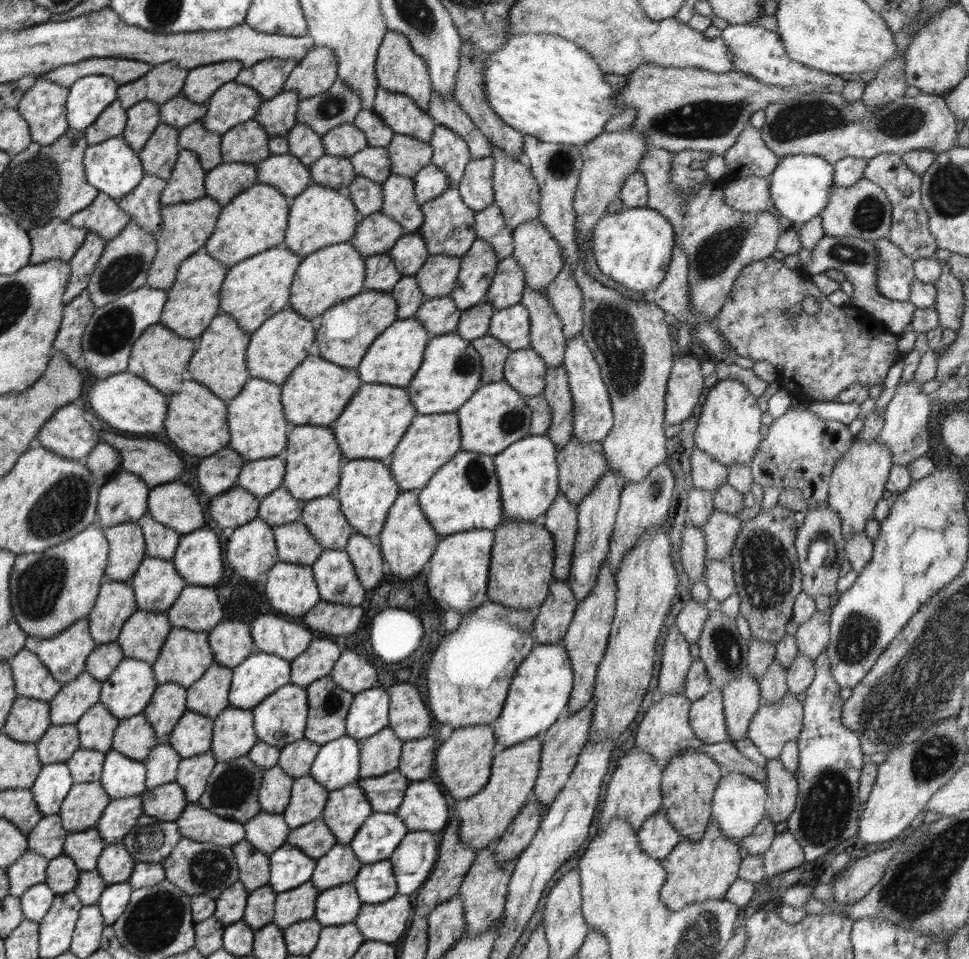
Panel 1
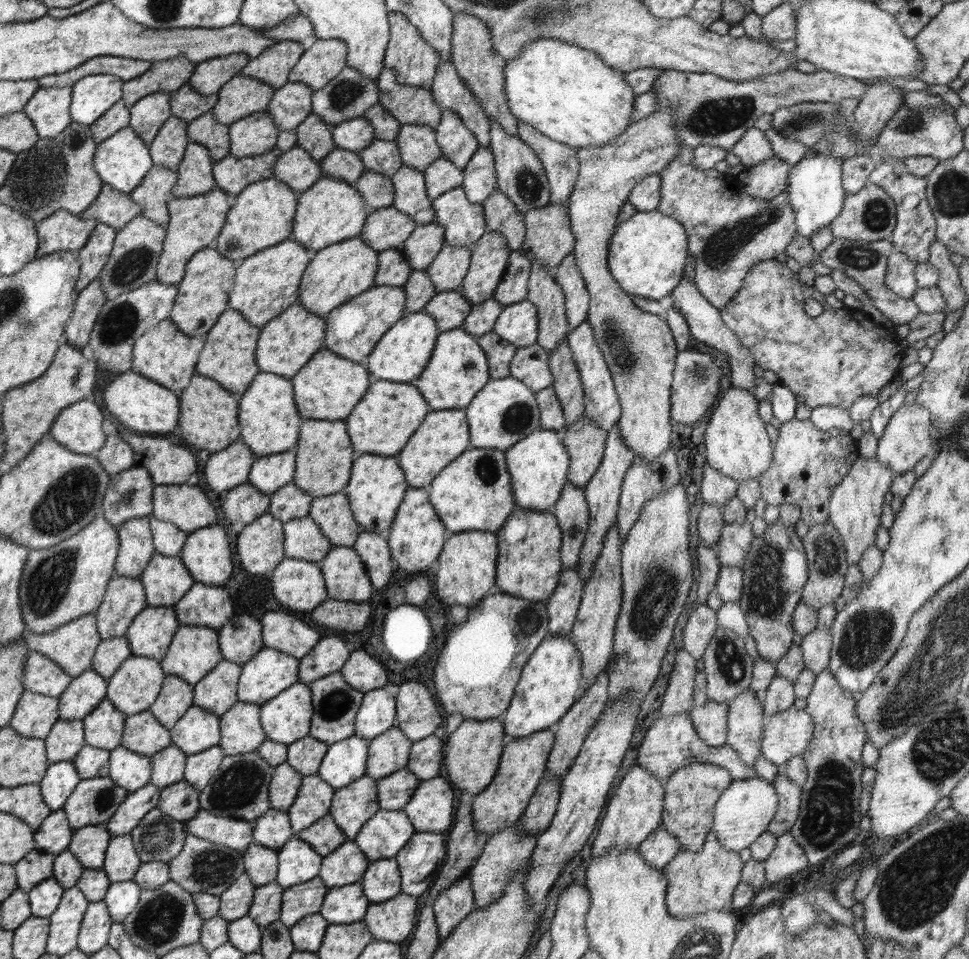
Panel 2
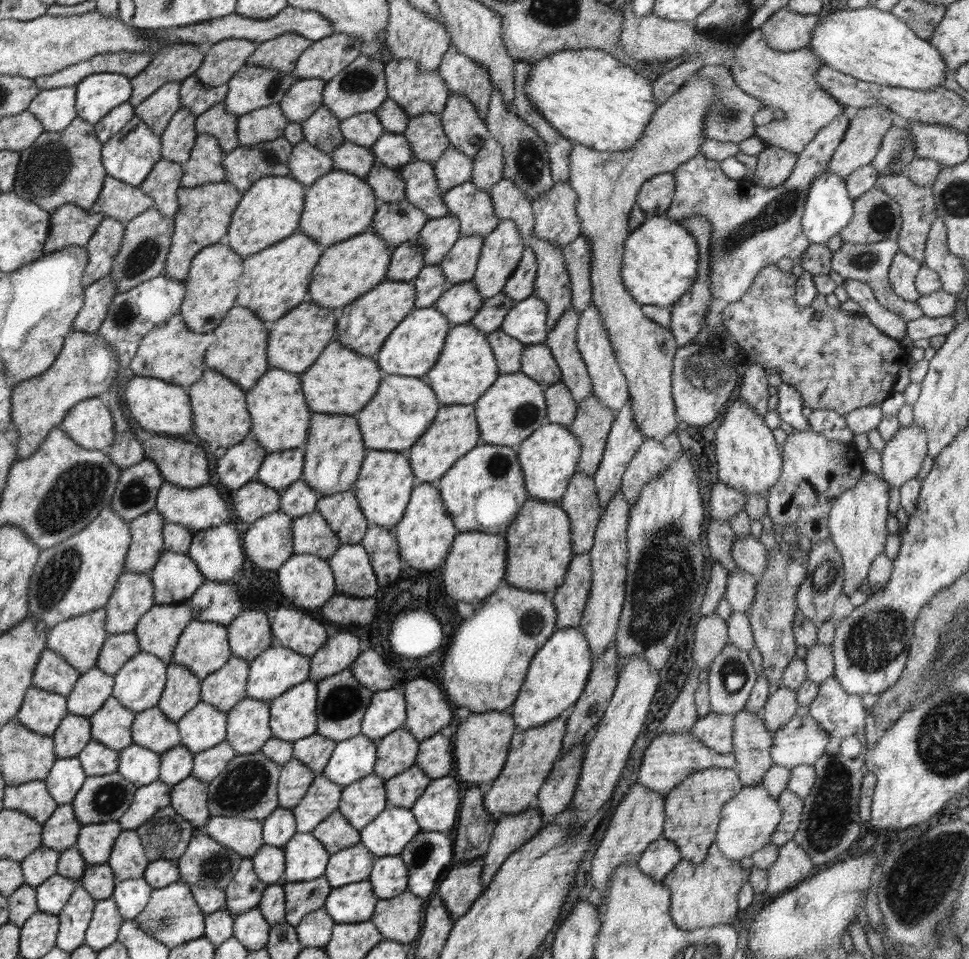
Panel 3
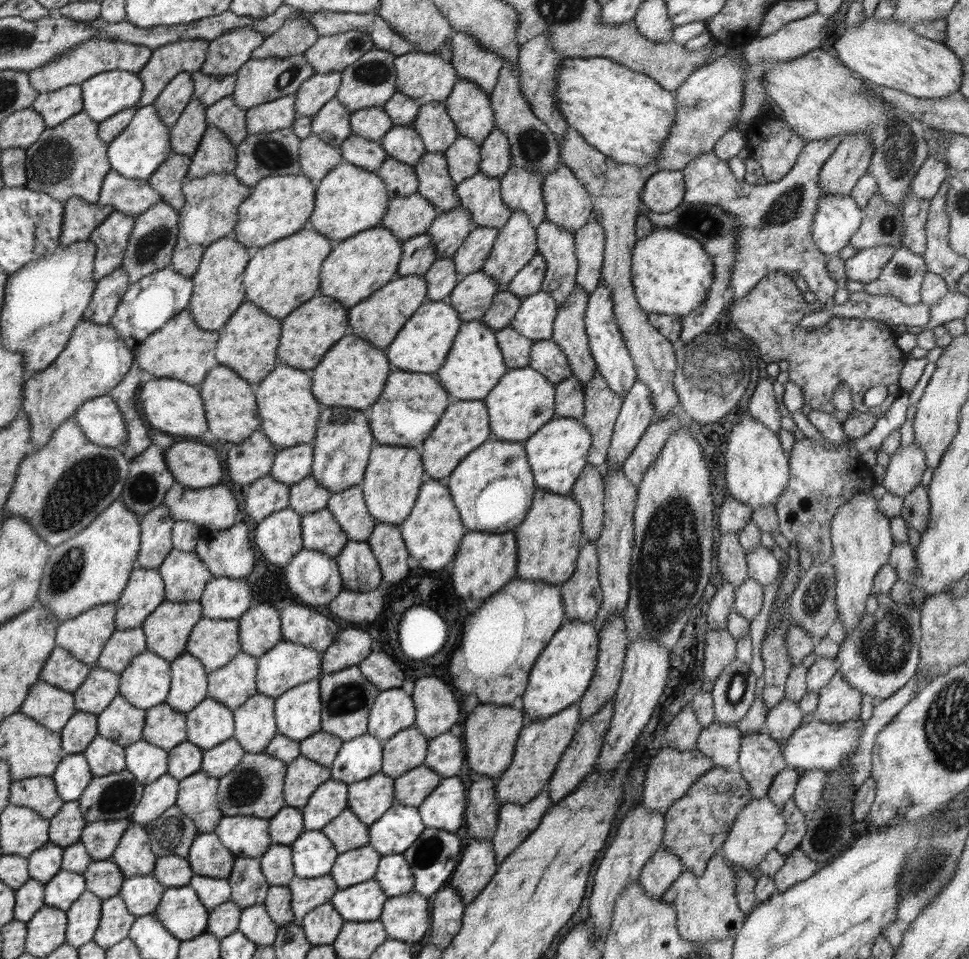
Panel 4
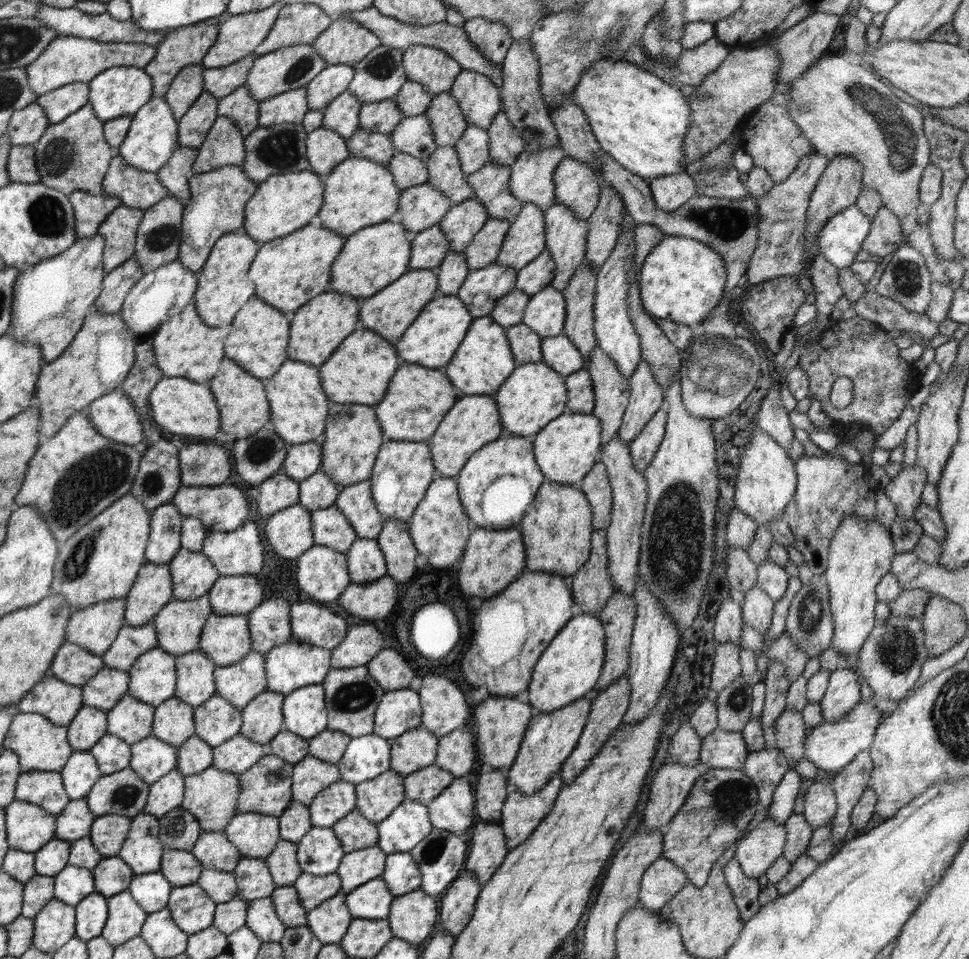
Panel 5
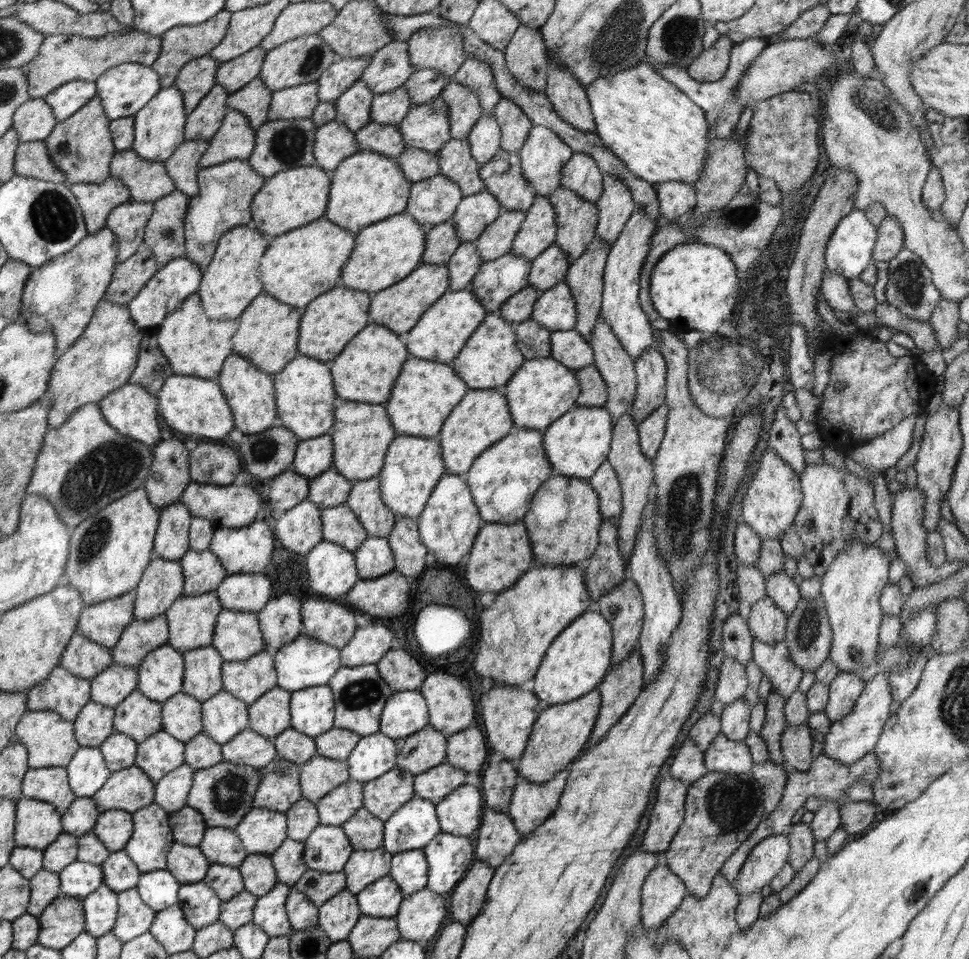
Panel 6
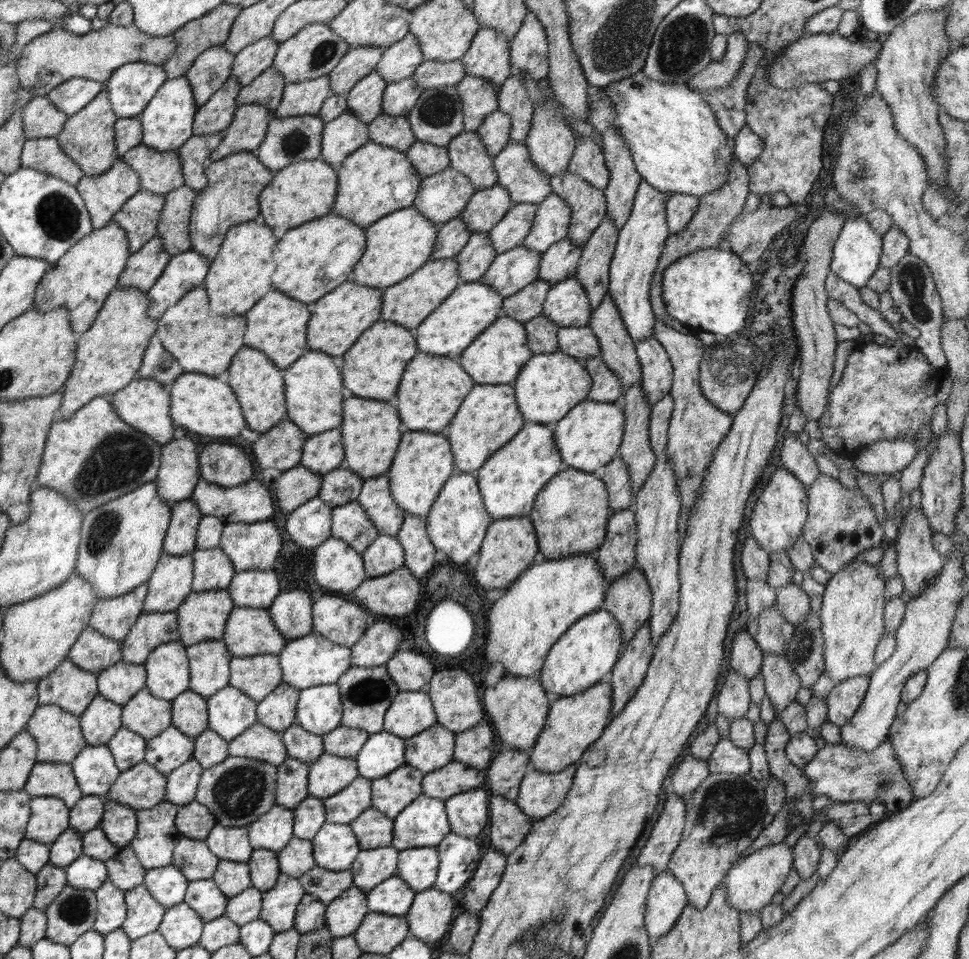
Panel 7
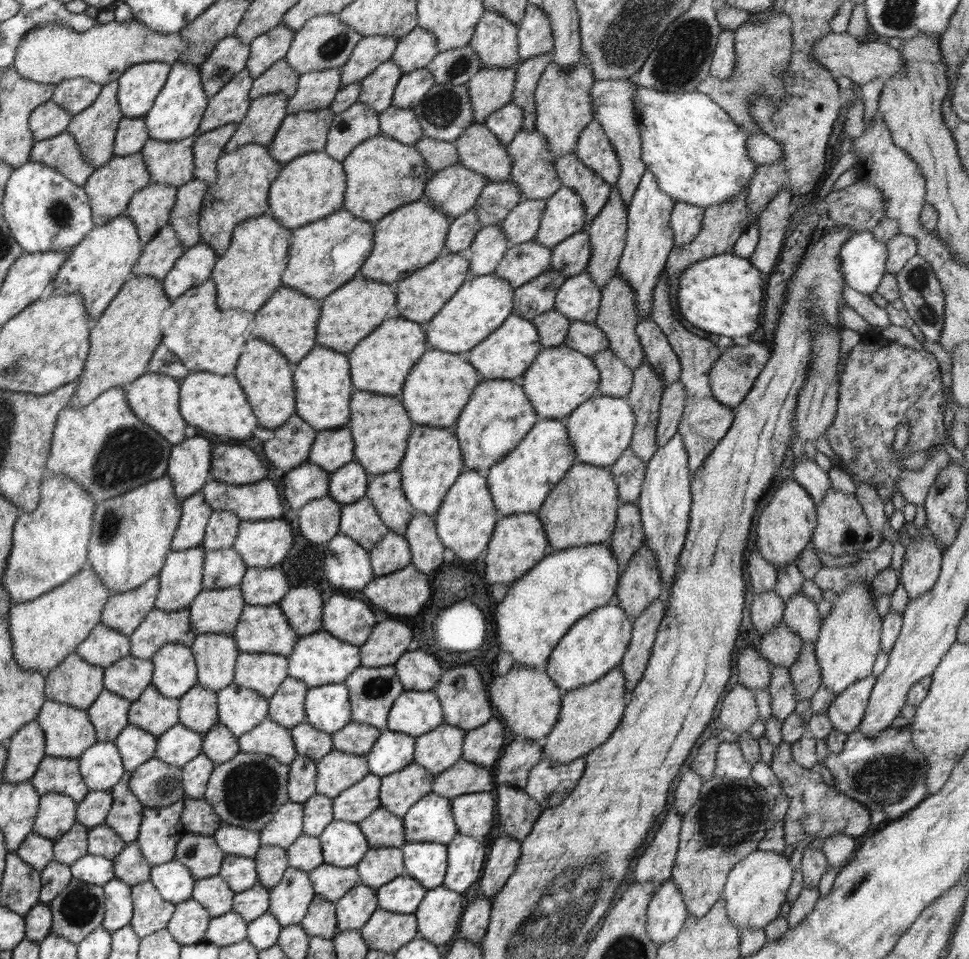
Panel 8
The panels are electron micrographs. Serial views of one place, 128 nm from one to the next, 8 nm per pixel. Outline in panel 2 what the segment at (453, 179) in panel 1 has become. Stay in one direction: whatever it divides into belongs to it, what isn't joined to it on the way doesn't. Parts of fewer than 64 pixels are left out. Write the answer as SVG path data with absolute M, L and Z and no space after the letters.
M444 110L435 132L441 156L449 158L460 170L464 170L479 147L472 131L466 129L462 119L454 111Z

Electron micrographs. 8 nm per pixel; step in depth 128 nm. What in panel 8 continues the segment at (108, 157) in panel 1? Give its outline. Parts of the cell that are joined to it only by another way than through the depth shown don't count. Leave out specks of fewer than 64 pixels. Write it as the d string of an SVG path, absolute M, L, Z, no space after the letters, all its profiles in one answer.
M174 62L162 92L158 94L150 112L143 117L149 138L159 142L173 142L185 140L196 134L208 102L210 99L206 97L206 91L202 89L200 66Z

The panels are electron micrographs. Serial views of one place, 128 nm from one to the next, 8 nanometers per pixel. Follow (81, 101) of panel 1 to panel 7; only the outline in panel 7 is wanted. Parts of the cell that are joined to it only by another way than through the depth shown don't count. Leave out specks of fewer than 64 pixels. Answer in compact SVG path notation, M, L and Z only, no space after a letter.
M130 62L114 70L104 88L118 119L138 118L166 80L162 65Z

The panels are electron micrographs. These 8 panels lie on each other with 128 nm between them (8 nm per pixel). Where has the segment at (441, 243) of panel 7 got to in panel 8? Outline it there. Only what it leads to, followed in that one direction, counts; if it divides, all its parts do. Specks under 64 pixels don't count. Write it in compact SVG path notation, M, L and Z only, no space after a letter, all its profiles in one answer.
M468 210L462 216L456 217L449 226L445 251L459 253L466 250L473 241L475 234L482 228L479 223L476 211Z

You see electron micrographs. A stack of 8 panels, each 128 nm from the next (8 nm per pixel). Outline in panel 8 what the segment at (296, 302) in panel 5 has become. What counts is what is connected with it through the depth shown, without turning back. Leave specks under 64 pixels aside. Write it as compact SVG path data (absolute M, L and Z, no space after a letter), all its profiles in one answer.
M345 209L293 229L282 284L300 290L308 298L326 298L359 275L362 263L373 249L373 234L373 223L356 218Z

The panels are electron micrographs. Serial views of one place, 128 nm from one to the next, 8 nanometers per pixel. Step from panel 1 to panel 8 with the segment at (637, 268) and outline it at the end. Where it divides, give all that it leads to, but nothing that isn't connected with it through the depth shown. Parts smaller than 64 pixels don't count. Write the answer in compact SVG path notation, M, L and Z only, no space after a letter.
M726 252L702 259L684 269L675 284L678 316L690 326L731 339L754 332L762 312L766 277L747 258Z

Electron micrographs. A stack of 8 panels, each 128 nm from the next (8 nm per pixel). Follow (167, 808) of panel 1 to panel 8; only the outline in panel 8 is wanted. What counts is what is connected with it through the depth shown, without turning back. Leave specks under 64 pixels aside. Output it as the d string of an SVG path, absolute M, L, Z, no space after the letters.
M240 751L228 762L216 764L203 797L213 806L223 824L259 832L264 830L264 825L272 820L278 809L289 801L288 773L289 765L278 762L277 758Z

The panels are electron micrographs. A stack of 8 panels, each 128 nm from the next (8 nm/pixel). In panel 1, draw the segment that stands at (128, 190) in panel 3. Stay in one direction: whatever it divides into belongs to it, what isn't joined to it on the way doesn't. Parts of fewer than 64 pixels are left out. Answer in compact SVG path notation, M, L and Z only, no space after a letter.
M99 192L90 206L73 214L68 223L70 226L84 226L88 232L99 234L109 241L118 236L131 221L131 215L120 209L117 200Z

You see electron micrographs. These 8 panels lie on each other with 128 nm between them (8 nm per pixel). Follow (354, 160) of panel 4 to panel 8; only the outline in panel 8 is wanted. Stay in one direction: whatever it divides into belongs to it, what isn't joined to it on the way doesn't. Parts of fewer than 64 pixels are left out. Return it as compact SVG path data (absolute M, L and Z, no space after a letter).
M390 106L378 115L380 133L404 145L415 145L424 138L424 131L413 109Z

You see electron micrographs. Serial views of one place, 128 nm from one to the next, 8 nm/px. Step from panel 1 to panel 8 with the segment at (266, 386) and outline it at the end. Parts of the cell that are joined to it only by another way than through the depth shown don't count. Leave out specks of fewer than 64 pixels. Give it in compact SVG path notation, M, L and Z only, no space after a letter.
M315 345L293 367L296 414L316 431L347 426L350 418L352 379L345 353Z

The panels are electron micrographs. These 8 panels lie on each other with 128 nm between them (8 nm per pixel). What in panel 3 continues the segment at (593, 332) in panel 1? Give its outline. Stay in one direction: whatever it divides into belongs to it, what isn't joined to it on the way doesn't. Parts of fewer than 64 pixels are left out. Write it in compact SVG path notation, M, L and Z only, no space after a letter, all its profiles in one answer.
M694 76L692 81L684 82L678 91L658 107L658 110L654 110L654 116L649 120L650 126L646 126L642 138L630 150L600 152L573 142L569 156L570 178L568 181L578 195L576 215L580 221L580 235L587 238L591 244L591 302L600 311L601 323L606 327L610 345L614 349L614 356L617 358L620 370L625 374L634 422L641 430L644 439L653 438L656 442L666 438L666 435L675 430L679 424L676 421L676 405L671 393L673 360L679 347L670 329L650 320L642 312L641 304L626 290L622 282L622 257L626 237L632 232L628 221L630 212L636 206L638 191L645 181L655 174L672 173L682 163L699 153L702 144L706 142L703 120L716 100L718 100L718 89L712 83L712 79Z

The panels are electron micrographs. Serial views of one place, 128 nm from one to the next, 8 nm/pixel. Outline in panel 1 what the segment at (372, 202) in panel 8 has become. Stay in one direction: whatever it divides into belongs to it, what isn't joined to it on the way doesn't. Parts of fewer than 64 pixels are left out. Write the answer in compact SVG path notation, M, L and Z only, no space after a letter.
M310 181L301 194L291 199L288 226L282 245L298 256L316 252L325 246L332 246L353 238L361 214L356 211L350 196L334 188L326 188Z

